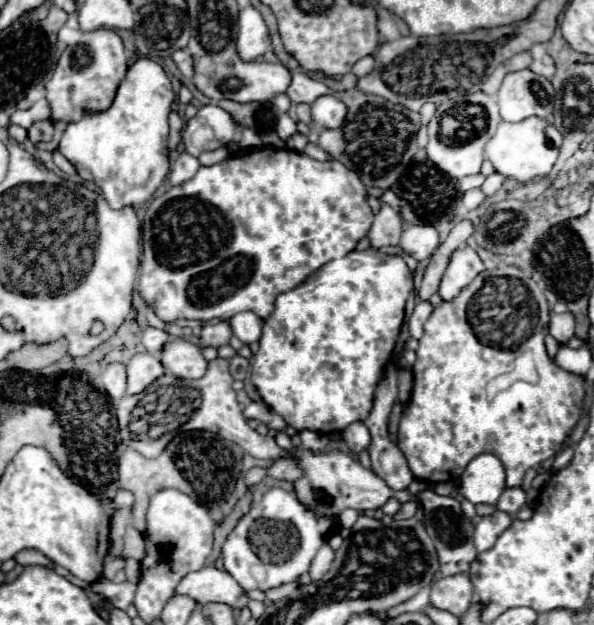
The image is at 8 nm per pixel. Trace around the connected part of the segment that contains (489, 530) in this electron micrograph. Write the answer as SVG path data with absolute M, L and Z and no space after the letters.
M496 509L488 517L482 517L474 529L474 545L476 545L478 553L494 547L498 535L502 535L502 531L506 531L506 527L510 527L510 523L512 523L512 515L500 511L500 509Z

